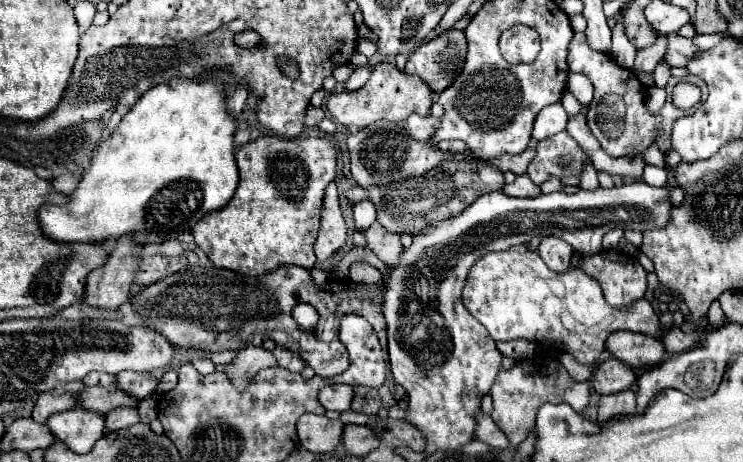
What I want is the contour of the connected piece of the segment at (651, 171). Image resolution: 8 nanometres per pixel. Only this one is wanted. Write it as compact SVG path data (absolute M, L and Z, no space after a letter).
M645 166L643 180L645 180L647 184L651 184L651 186L665 186L665 184L667 184L667 172L665 172L665 168Z

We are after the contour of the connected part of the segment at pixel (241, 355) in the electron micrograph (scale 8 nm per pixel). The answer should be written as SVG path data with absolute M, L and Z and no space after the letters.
M247 346L235 352L235 358L223 366L223 372L227 376L231 376L231 382L235 384L235 388L239 388L239 392L245 392L253 380L253 376L261 370L261 368L269 368L275 366L275 356L261 348L261 346Z

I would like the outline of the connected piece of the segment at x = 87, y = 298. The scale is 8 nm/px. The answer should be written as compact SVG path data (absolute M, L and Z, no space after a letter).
M121 238L107 262L89 274L83 302L101 310L117 310L121 304L125 304L137 272L139 252L141 246L131 244L129 238Z

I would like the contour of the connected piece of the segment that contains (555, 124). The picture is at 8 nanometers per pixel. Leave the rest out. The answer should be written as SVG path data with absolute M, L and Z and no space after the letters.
M561 102L549 104L539 112L533 124L533 138L535 140L545 140L555 136L557 132L563 132L567 126L567 114Z

